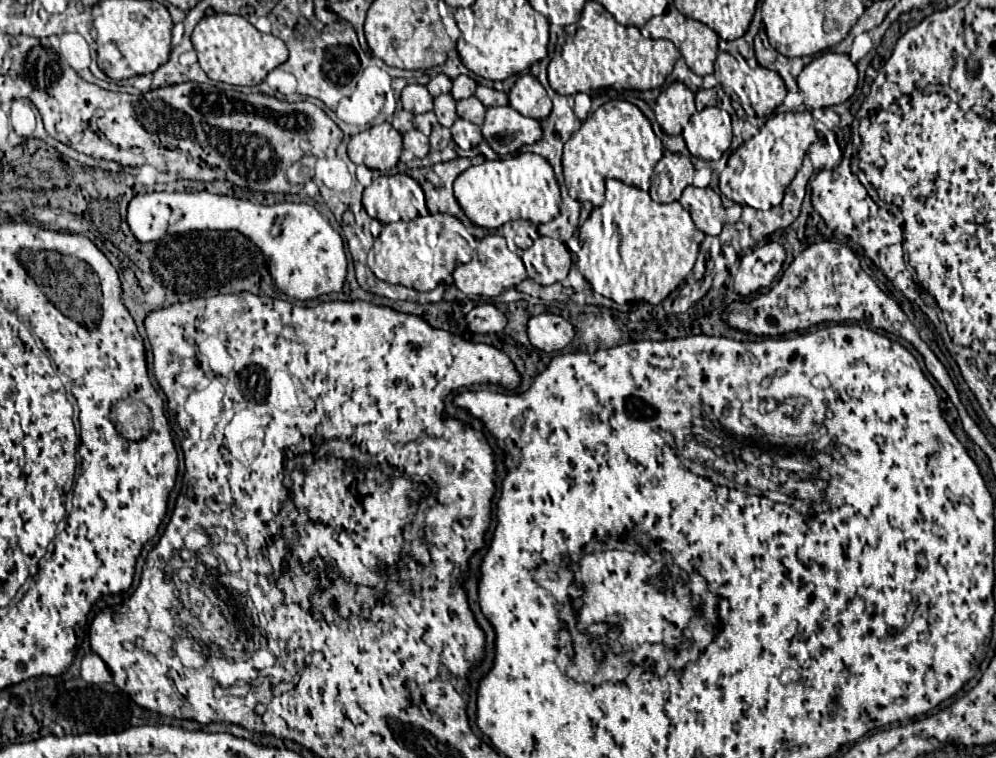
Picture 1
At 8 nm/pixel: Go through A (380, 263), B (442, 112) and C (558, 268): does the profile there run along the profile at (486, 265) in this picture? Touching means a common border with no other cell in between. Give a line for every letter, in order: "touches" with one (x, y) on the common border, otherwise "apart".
A: touches (461, 264)
B: apart
C: touches (523, 263)

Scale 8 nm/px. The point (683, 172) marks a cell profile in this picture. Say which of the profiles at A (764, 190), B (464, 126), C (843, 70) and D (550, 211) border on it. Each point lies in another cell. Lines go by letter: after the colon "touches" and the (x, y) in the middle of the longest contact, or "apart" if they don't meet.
A: apart
B: apart
C: apart
D: apart

